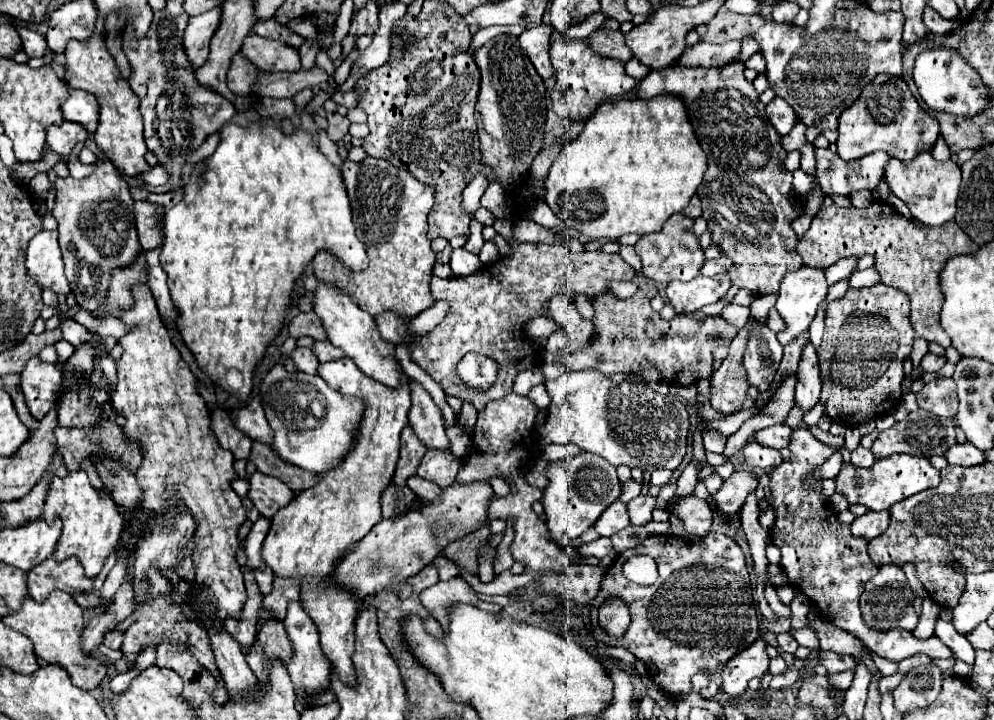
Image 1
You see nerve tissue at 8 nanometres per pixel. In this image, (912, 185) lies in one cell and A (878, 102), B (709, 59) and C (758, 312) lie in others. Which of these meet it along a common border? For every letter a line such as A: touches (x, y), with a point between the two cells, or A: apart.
A: touches (912, 157)
B: apart
C: apart

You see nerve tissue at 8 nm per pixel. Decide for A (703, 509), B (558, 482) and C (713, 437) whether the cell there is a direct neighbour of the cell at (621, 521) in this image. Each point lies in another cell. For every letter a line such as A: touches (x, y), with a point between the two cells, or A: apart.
A: apart
B: touches (603, 511)
C: apart

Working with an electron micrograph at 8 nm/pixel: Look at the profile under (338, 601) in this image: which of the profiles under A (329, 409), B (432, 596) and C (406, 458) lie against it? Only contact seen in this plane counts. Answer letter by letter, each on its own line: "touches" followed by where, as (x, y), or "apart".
A: touches (356, 425)
B: apart
C: touches (398, 453)

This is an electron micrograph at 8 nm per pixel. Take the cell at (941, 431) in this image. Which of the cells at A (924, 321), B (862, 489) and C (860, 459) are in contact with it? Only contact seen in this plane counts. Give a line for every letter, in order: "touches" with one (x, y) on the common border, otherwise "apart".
A: apart
B: touches (904, 453)
C: touches (873, 455)

